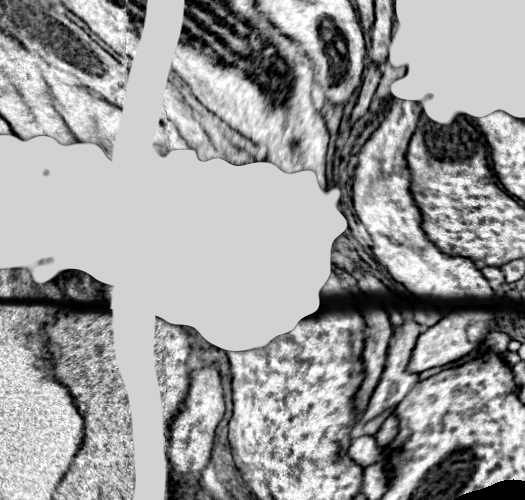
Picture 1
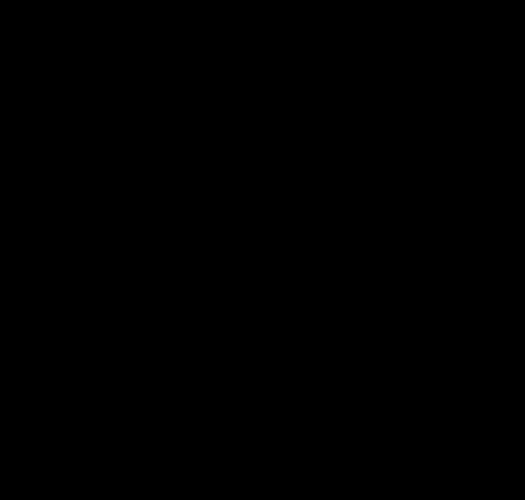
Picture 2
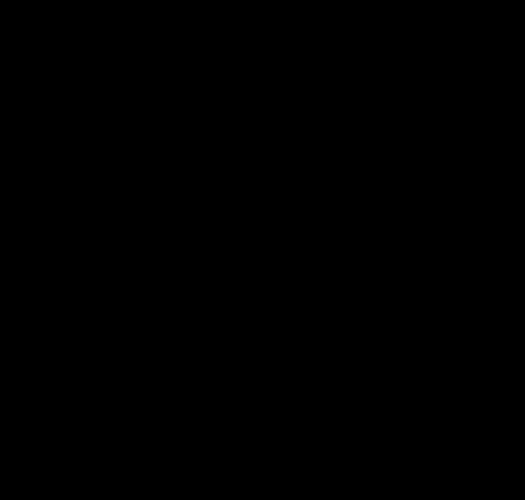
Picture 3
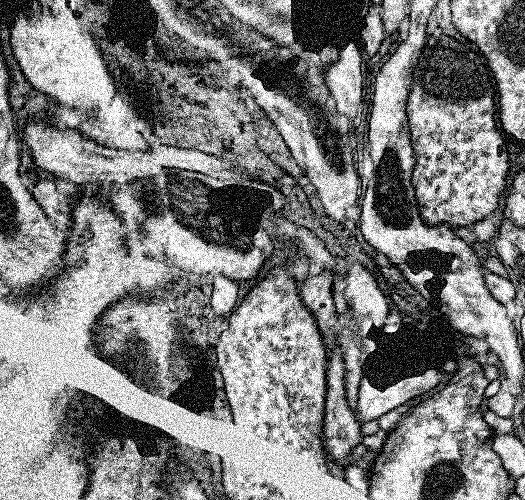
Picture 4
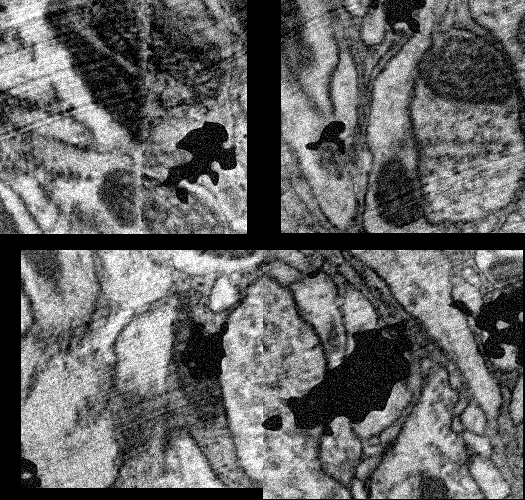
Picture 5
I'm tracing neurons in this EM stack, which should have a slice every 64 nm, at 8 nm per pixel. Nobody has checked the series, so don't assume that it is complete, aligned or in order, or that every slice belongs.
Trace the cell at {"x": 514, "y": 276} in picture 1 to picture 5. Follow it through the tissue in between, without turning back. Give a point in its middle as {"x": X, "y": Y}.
{"x": 488, "y": 225}

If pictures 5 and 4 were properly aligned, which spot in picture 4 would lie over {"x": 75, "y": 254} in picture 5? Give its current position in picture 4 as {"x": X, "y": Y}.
{"x": 44, "y": 241}

